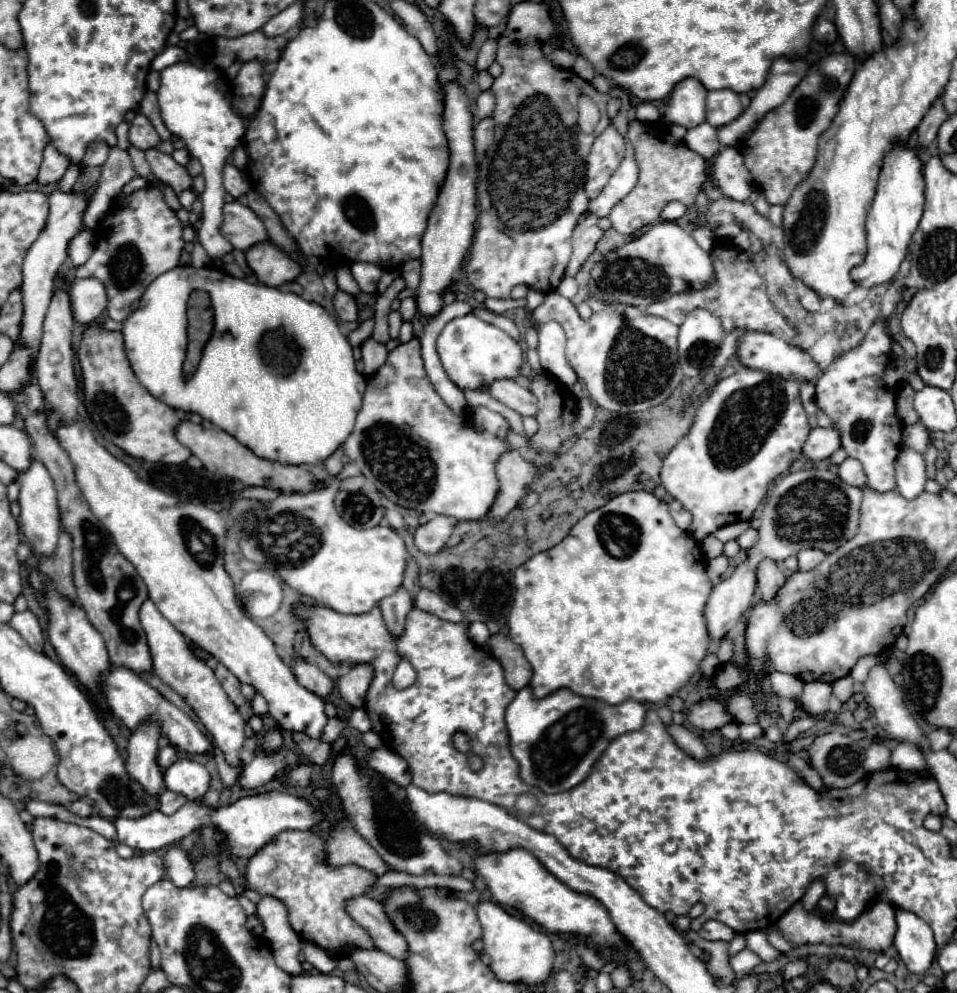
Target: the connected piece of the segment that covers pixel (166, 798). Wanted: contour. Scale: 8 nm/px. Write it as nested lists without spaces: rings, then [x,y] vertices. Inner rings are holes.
[[[168,789],[160,795],[160,811],[162,811],[164,815],[176,813],[184,803],[186,803],[186,797],[182,797],[182,795],[178,795],[178,793],[172,793],[172,791],[168,791]]]

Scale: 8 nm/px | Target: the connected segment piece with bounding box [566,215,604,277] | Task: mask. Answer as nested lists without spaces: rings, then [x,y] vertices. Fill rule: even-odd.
[[[594,215],[584,217],[576,225],[574,235],[572,235],[574,251],[572,251],[572,259],[566,267],[566,277],[574,277],[580,271],[580,267],[586,263],[586,259],[594,253],[596,243],[602,235],[604,235],[604,231],[598,229],[598,217],[594,217]]]

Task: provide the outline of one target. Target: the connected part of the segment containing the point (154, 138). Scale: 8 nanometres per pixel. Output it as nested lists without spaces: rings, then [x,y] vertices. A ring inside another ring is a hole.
[[[138,113],[132,121],[132,127],[130,127],[130,143],[142,151],[146,149],[152,149],[152,147],[158,147],[160,145],[160,135],[156,133],[156,129],[152,127],[150,119],[144,117],[142,113]]]

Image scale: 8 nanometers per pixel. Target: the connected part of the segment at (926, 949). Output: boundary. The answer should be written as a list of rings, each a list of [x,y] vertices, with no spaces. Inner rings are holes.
[[[904,909],[896,911],[896,921],[898,931],[894,937],[894,947],[898,949],[902,961],[910,973],[926,973],[936,957],[936,943],[930,925]]]

